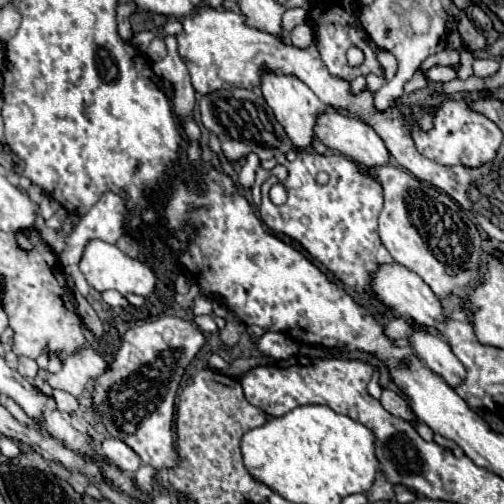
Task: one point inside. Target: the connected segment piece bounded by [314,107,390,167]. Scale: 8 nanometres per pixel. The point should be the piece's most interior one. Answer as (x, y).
(352, 137)

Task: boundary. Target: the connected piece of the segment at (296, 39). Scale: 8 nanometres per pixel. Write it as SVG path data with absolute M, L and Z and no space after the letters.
M298 25L290 31L290 41L294 47L300 47L300 49L306 49L312 45L314 41L314 35L312 35L312 29L308 25Z

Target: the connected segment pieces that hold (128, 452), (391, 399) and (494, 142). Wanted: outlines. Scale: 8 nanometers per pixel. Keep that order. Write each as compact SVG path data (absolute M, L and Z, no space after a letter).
M106 439L102 443L102 455L128 473L134 473L140 467L140 457L126 443L122 443L118 439Z
M382 389L380 403L382 403L382 407L384 407L388 413L392 413L392 415L396 415L396 417L400 417L400 419L410 421L410 423L414 423L414 425L416 425L416 415L414 415L414 411L410 409L410 405L408 405L406 397L404 397L404 395L400 395L398 391Z
M448 97L440 105L436 105L432 119L434 119L432 129L422 131L416 127L414 119L406 117L406 127L410 131L410 137L414 139L418 153L422 153L430 161L440 163L440 165L452 165L452 167L462 165L462 167L476 169L496 157L498 147L502 143L502 131L486 115L470 109L470 101L466 101L466 99L456 101L456 99Z

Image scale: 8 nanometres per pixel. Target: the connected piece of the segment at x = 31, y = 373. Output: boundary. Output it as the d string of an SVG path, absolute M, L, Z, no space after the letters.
M18 357L18 363L20 363L20 359L23 360L23 365L19 364L18 372L24 376L28 377L28 379L34 379L38 373L38 365L34 359L29 359L28 357Z

